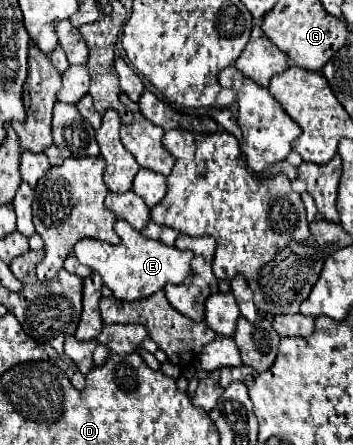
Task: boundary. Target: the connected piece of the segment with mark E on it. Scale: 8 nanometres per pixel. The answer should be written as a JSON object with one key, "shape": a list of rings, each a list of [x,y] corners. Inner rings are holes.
{"shape":[[[124,220],[116,222],[116,232],[122,238],[122,242],[118,246],[112,246],[108,242],[100,242],[100,240],[80,240],[74,246],[74,254],[80,260],[80,264],[92,268],[96,274],[102,276],[104,284],[112,290],[112,294],[118,300],[134,302],[134,300],[152,296],[154,292],[162,290],[168,282],[172,282],[172,284],[184,282],[184,278],[190,272],[192,252],[184,252],[174,246],[166,246],[158,240],[146,238]]]}

